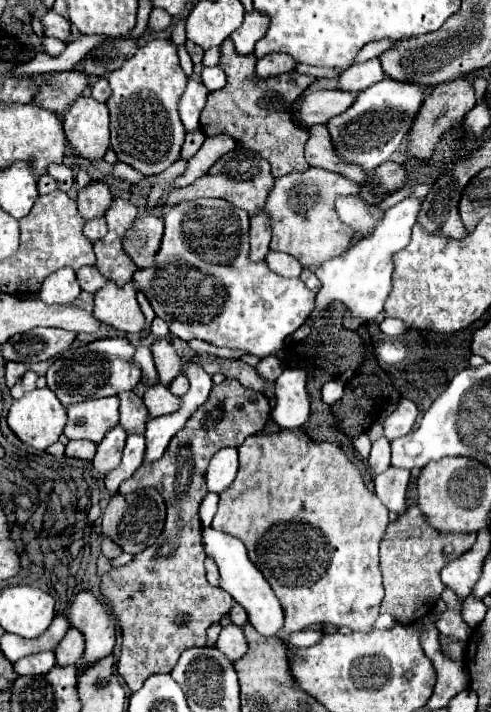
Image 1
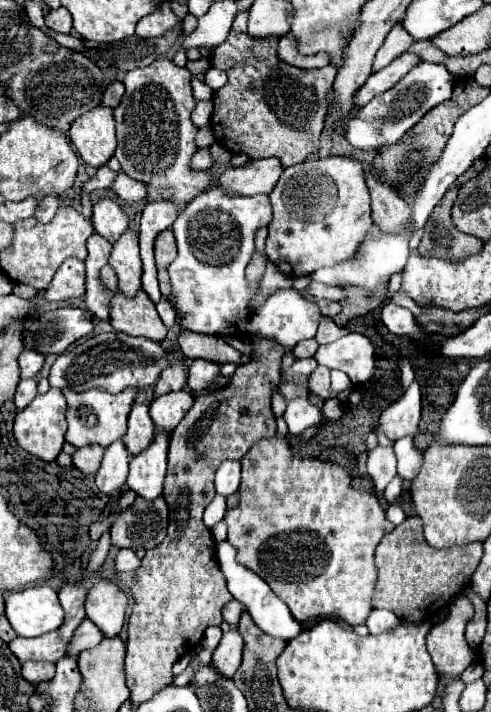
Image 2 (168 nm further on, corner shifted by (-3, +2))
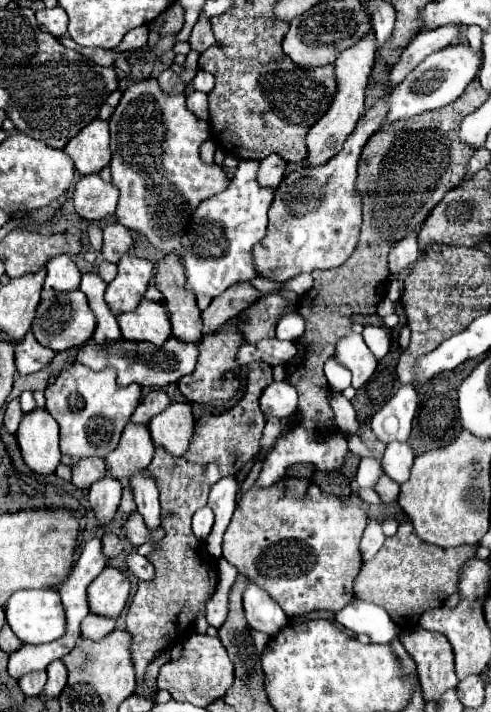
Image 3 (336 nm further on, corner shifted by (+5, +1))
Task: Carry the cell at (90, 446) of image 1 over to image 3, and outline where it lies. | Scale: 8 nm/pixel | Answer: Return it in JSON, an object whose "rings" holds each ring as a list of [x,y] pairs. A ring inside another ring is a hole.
{"rings":[[[83,459],[73,467],[73,485],[79,489],[89,489],[95,481],[103,479],[107,473],[103,459]]]}

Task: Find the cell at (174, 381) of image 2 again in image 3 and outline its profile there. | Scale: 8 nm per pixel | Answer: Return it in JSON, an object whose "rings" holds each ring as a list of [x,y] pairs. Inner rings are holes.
{"rings":[[[151,389],[149,395],[143,399],[143,403],[141,403],[141,405],[135,409],[135,413],[131,415],[131,421],[133,421],[135,425],[147,425],[155,415],[159,415],[161,411],[165,411],[169,403],[171,403],[171,401],[169,401],[169,397],[167,397],[165,391],[161,391],[161,389]]]}

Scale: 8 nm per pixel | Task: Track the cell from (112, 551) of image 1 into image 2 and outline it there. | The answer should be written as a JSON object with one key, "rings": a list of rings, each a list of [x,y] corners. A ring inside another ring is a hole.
{"rings":[[[121,548],[115,556],[115,568],[117,572],[127,572],[127,570],[135,570],[139,566],[139,558],[135,556],[133,550],[129,548]]]}

